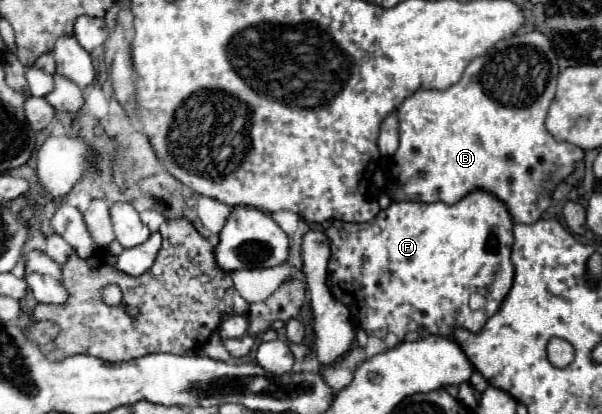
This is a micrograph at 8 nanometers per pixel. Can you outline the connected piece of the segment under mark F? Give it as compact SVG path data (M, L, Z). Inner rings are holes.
M474 189L454 205L438 203L414 203L402 201L392 203L388 209L380 211L374 223L352 225L344 221L334 221L326 235L330 237L330 265L328 265L328 285L352 313L354 321L368 333L384 337L386 331L394 331L398 339L404 339L406 331L416 331L424 327L428 333L438 333L444 337L452 335L454 327L466 327L470 331L480 331L484 323L498 311L506 293L514 281L514 265L510 261L512 237L512 215L504 201L496 195ZM478 291L486 297L486 305L480 311L468 307L468 297Z

